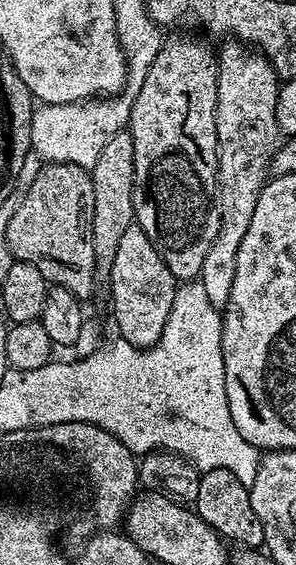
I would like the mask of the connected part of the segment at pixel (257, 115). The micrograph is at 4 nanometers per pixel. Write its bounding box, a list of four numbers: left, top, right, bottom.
[200,39,280,310]

